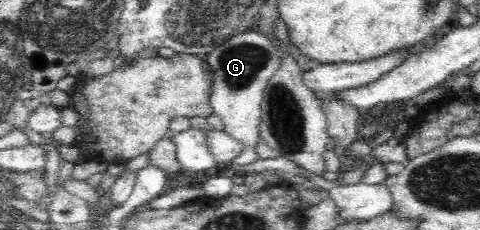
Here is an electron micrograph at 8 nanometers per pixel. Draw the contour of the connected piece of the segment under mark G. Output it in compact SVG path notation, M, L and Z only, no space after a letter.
M252 28L230 37L225 44L202 57L204 63L208 64L210 76L213 76L208 106L224 122L223 132L240 144L240 151L230 164L250 164L259 159L256 144L261 136L263 93L279 68L279 51L268 44L268 39L262 37L260 31Z

